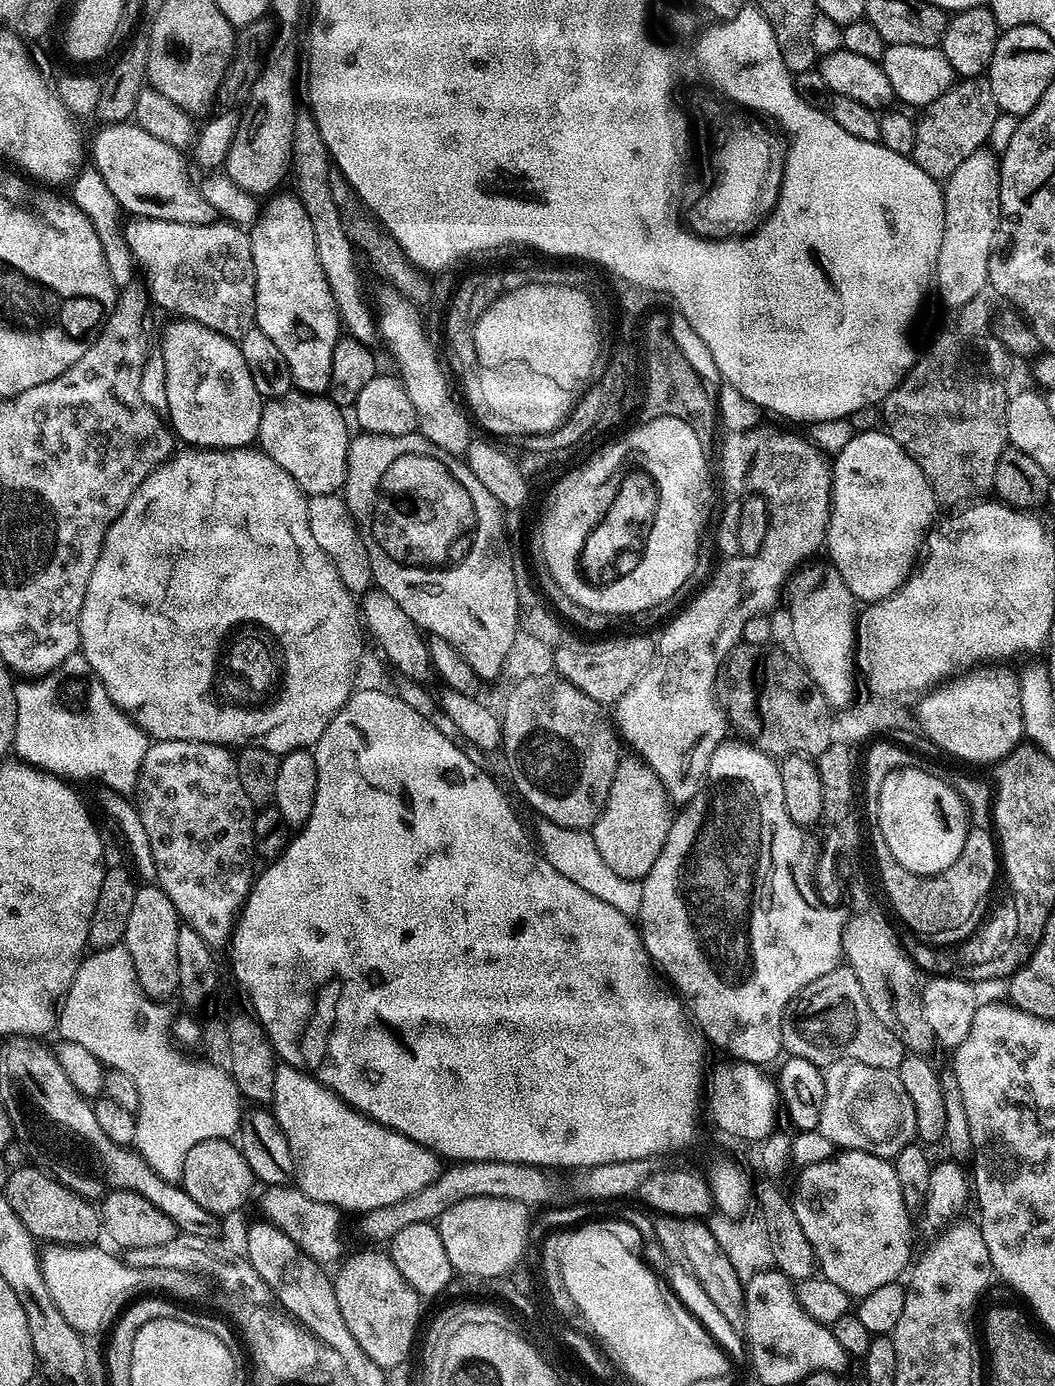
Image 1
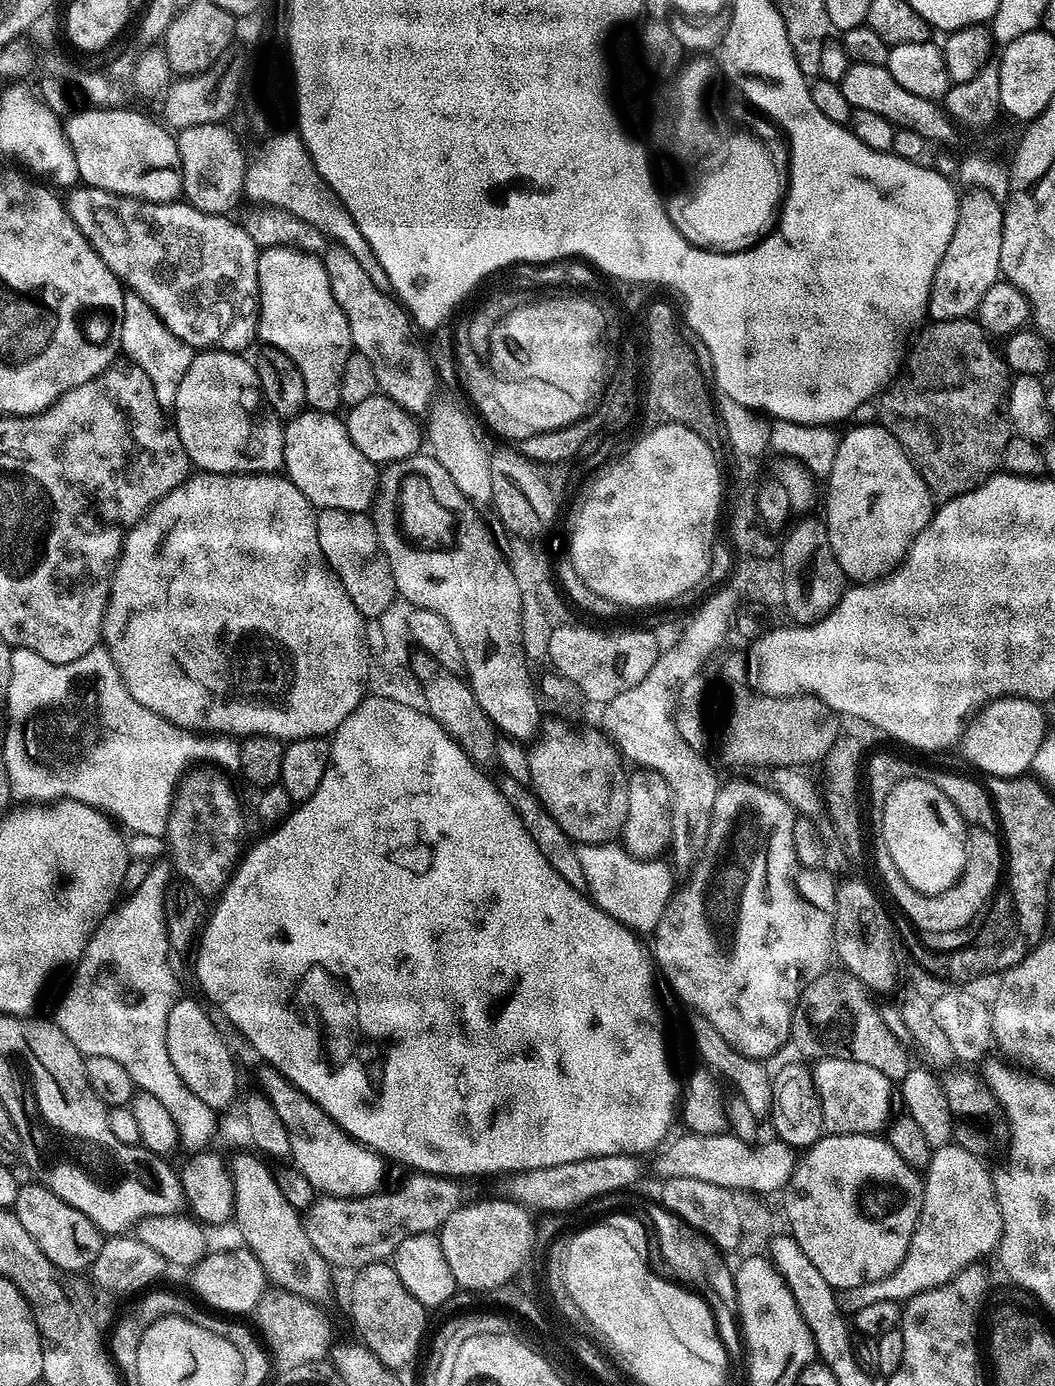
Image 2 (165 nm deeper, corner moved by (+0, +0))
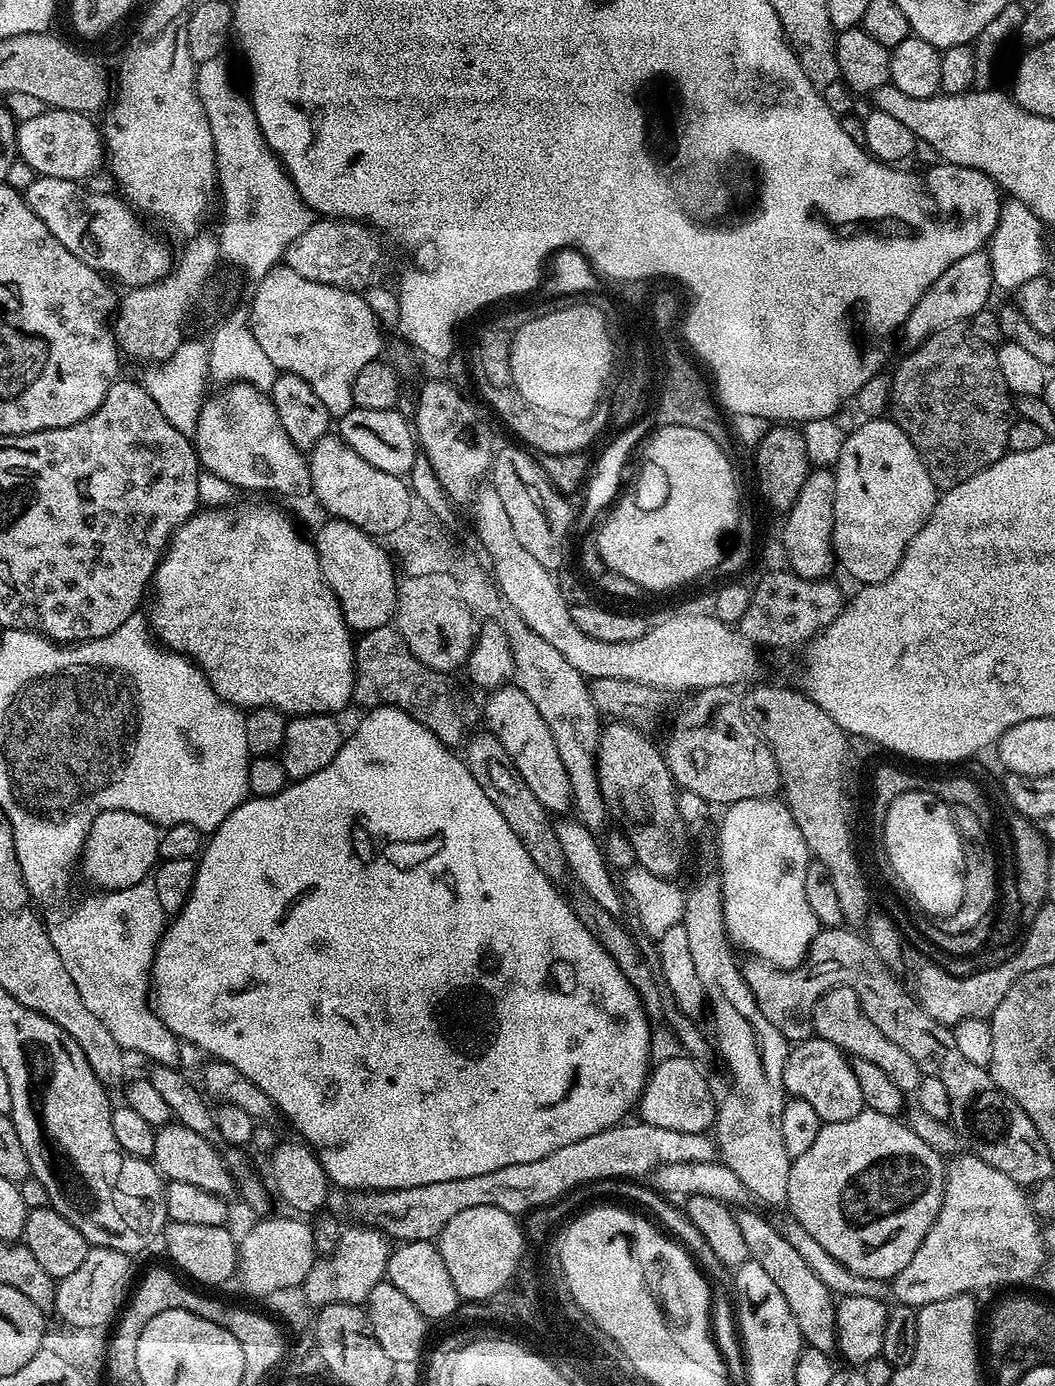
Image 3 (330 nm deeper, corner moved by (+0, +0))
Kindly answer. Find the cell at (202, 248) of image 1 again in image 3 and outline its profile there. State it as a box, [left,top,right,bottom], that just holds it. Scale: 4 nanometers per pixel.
[22,176,174,290]

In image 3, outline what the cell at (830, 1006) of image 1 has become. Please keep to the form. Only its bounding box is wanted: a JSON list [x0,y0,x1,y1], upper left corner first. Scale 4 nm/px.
[812,988,922,1094]

